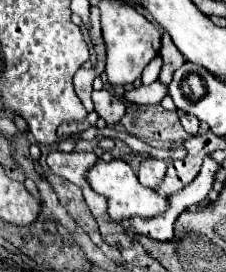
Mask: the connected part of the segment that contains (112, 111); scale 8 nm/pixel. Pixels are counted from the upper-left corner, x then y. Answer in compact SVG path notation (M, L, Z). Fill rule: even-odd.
M101 88L101 90L93 90L93 104L95 104L95 112L99 114L99 118L107 120L107 124L115 124L123 118L125 114L125 106L119 98L115 98L109 90Z

